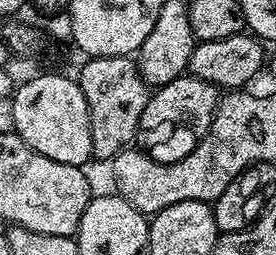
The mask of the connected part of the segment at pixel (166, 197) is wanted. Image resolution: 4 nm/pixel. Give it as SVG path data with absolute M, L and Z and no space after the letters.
M209 132L195 147L192 156L172 160L169 164L148 160L152 159L149 153L141 152L139 147L125 148L110 161L112 180L116 183L115 191L126 202L130 202L130 206L145 214L161 212L166 210L166 206L175 206L177 202L215 202L222 190L226 190L229 181L224 177L224 172L220 172L220 168L224 168L224 164L220 164L220 148L224 148L224 144L220 144L220 136Z

